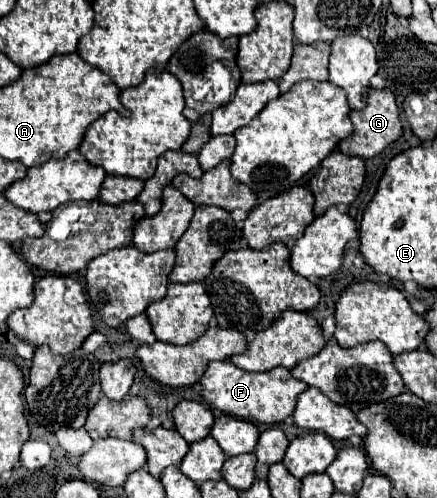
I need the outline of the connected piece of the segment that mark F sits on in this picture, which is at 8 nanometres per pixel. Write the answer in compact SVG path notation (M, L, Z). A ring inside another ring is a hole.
M211 361L209 369L201 379L201 385L203 385L201 397L211 407L223 413L231 413L235 417L243 417L253 423L267 423L267 425L281 423L283 419L291 417L299 393L309 389L309 385L295 379L289 369L279 367L265 373L253 373L235 367L231 361Z

